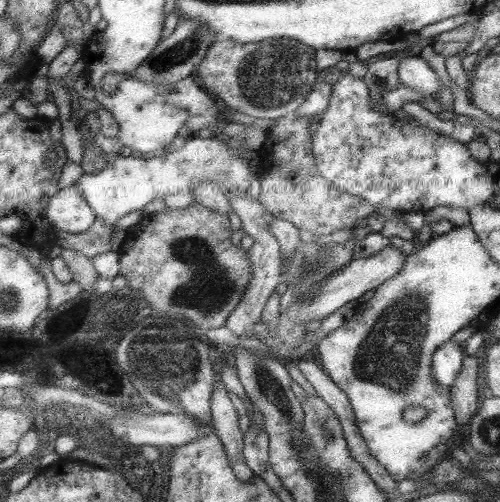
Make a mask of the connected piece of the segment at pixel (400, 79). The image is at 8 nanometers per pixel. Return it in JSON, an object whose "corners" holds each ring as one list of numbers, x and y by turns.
{"corners":[[416,52,401,54,397,68,397,84,419,93,421,100,436,99,440,81,435,72]]}

